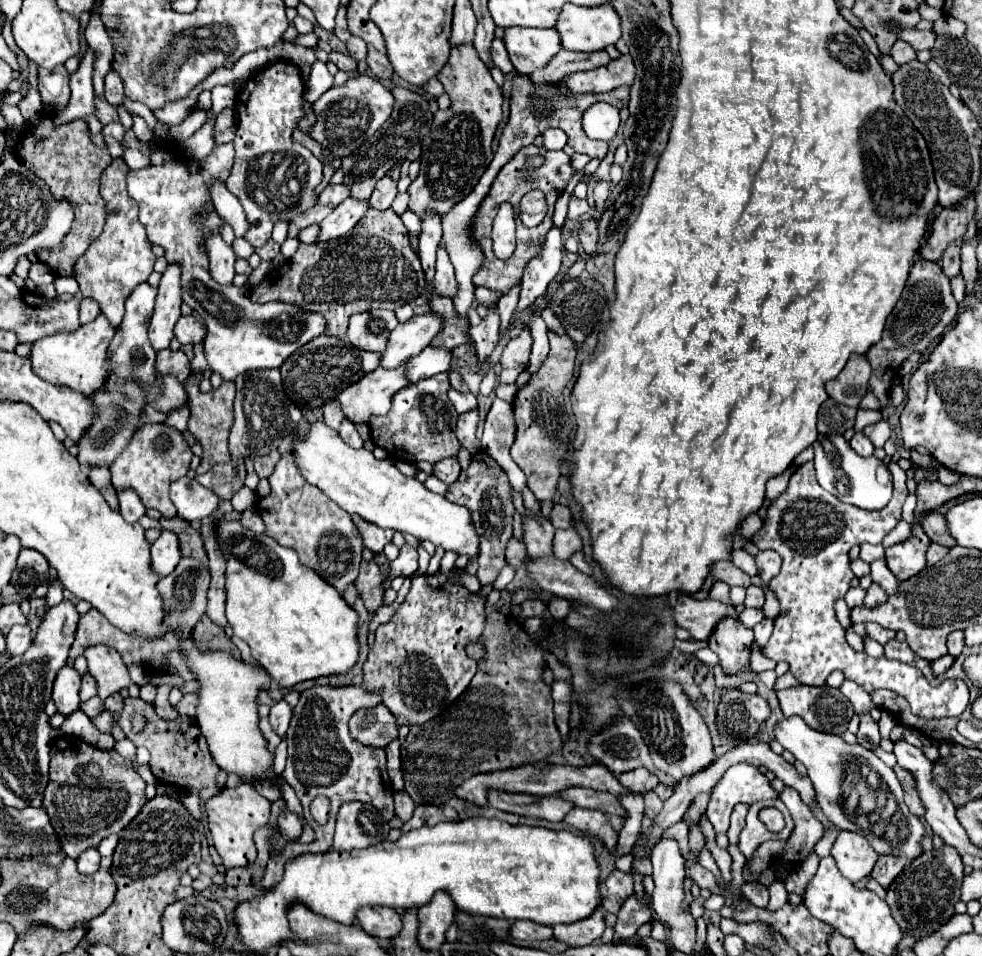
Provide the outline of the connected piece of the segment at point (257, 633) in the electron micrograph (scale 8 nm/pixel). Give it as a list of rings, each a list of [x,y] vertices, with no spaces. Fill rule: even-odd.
[[[224,514],[218,516],[216,540],[226,560],[226,618],[282,688],[354,666],[358,614],[312,568],[300,564],[296,550],[252,532],[240,520],[226,520]]]

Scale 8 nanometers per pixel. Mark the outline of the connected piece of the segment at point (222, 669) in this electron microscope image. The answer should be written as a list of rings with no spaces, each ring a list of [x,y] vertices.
[[[190,638],[182,642],[180,652],[186,654],[190,670],[202,684],[196,720],[214,762],[226,772],[240,774],[246,782],[268,778],[266,772],[272,768],[272,754],[266,750],[266,740],[258,728],[256,696],[268,688],[270,676],[252,664],[236,660],[228,652],[200,652]]]

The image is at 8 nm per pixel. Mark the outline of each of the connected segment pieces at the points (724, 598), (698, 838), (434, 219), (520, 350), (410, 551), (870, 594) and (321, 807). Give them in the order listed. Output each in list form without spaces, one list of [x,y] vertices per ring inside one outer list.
[[[716,580],[714,586],[712,586],[712,590],[710,590],[710,598],[712,598],[712,600],[720,600],[720,602],[724,602],[724,604],[730,604],[728,592],[730,592],[730,586]]]
[[[696,824],[690,828],[690,858],[692,860],[696,860],[696,850],[700,850],[702,846],[704,846],[704,836]]]
[[[430,214],[422,220],[422,234],[420,234],[420,260],[426,272],[426,280],[434,278],[434,264],[436,264],[436,246],[442,240],[442,226],[440,216]]]
[[[524,328],[520,332],[520,336],[512,338],[506,344],[506,348],[502,352],[502,358],[500,358],[500,364],[502,364],[500,382],[502,384],[514,384],[518,374],[528,368],[530,348],[532,348],[532,336],[530,336],[528,328]]]
[[[404,544],[400,548],[400,556],[390,562],[390,571],[384,580],[384,589],[390,588],[391,582],[398,576],[410,576],[418,570],[418,552],[410,544]]]
[[[872,582],[872,586],[870,586],[868,592],[866,592],[864,606],[866,606],[866,608],[876,608],[876,606],[884,604],[884,600],[888,600],[888,596],[884,594],[884,590],[882,590],[876,582]]]
[[[316,796],[316,800],[312,800],[312,804],[310,804],[310,814],[318,824],[326,824],[328,814],[330,814],[328,798],[326,796]]]

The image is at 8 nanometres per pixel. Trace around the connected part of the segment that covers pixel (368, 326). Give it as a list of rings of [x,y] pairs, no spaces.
[[[368,310],[350,318],[346,336],[360,350],[384,352],[384,344],[388,344],[388,336],[396,324],[398,318],[392,310]]]

